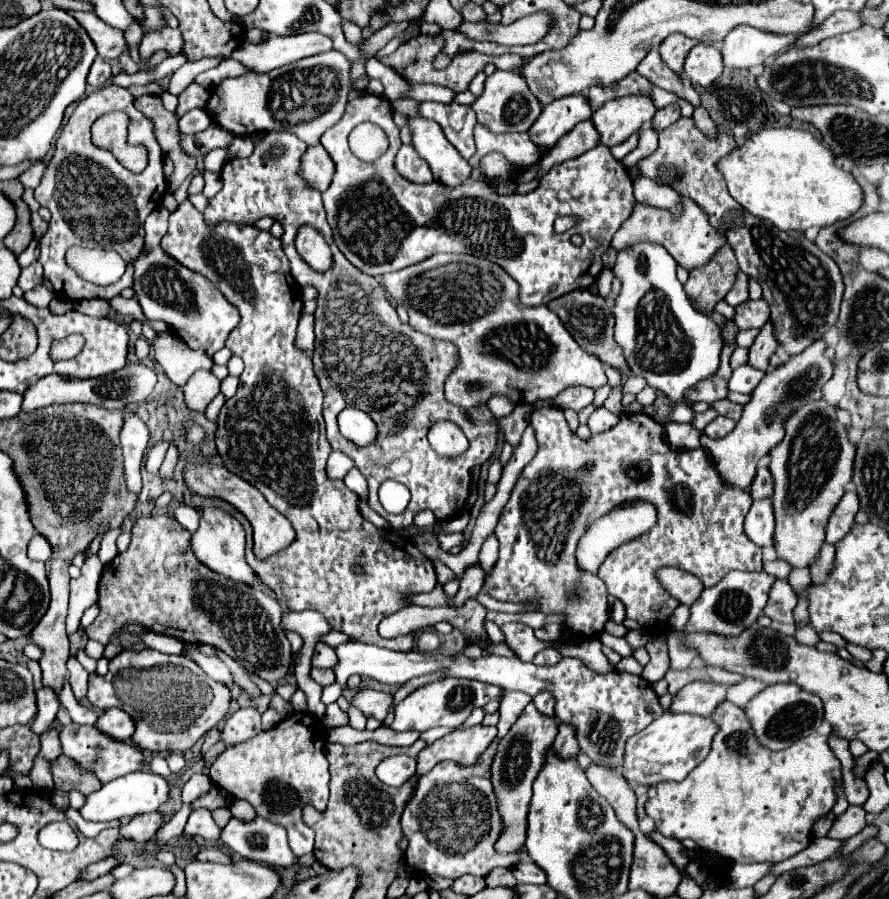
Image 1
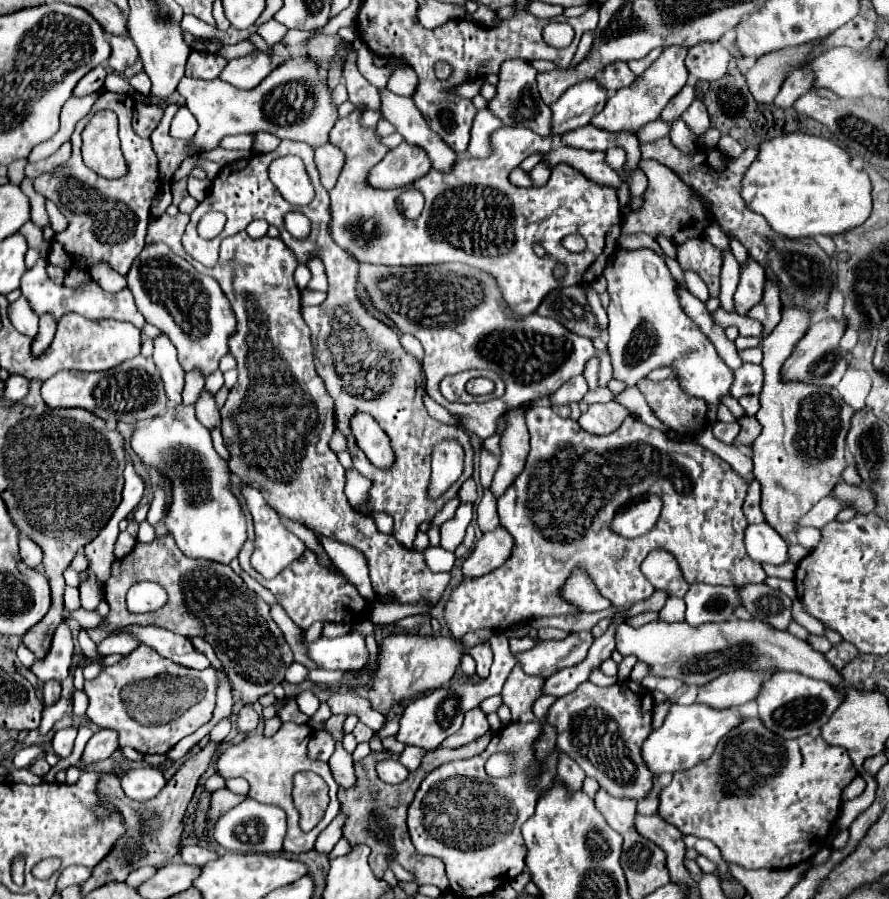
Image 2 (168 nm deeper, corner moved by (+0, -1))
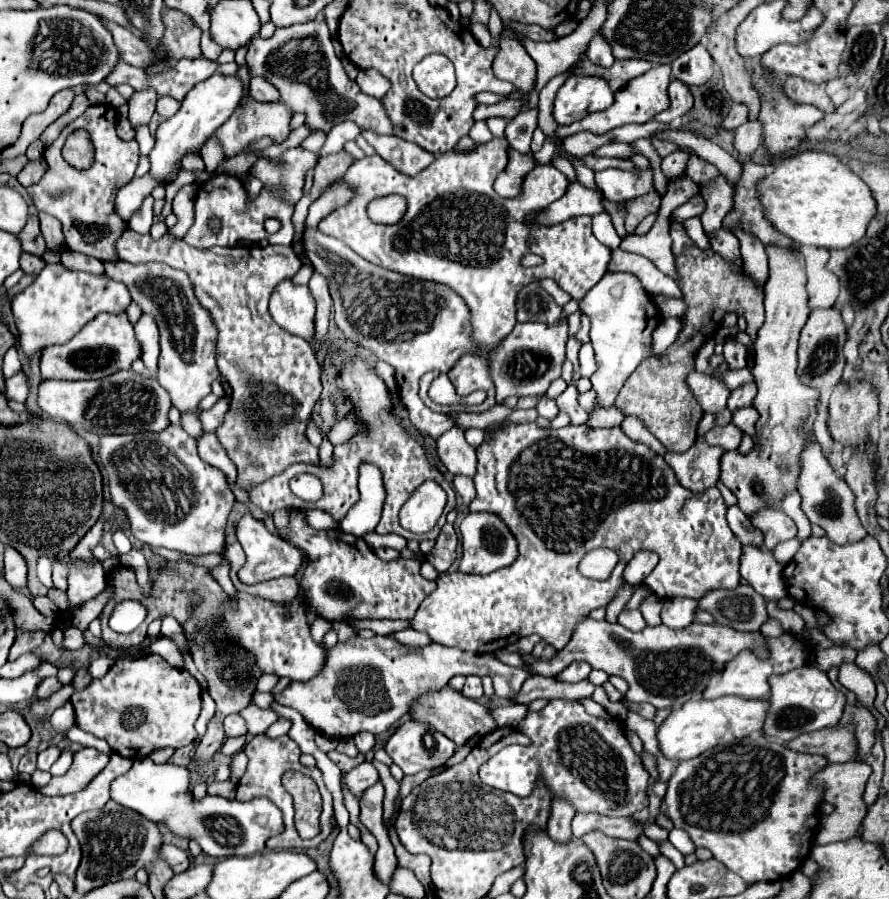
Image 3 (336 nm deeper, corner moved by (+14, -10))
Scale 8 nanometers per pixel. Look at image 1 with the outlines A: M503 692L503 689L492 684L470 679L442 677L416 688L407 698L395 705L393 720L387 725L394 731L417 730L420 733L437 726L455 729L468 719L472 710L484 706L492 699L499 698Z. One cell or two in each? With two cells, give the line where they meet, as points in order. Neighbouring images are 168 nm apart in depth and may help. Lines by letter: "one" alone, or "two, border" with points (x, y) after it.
A: one

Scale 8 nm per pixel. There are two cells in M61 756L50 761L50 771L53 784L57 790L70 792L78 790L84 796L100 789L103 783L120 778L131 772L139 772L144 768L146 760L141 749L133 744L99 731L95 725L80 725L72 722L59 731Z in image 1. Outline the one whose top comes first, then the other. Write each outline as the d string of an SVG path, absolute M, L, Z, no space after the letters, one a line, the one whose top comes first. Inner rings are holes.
M72 722L60 729L59 739L61 755L72 760L82 771L91 773L99 783L110 782L131 772L139 772L146 764L141 749L135 743L127 744L122 740L114 739L99 731L95 725L80 725Z
M64 755L50 761L49 765L53 784L57 790L67 793L70 790L78 790L78 792L87 796L103 786L103 783L99 783L98 779L95 779L91 773L82 771Z

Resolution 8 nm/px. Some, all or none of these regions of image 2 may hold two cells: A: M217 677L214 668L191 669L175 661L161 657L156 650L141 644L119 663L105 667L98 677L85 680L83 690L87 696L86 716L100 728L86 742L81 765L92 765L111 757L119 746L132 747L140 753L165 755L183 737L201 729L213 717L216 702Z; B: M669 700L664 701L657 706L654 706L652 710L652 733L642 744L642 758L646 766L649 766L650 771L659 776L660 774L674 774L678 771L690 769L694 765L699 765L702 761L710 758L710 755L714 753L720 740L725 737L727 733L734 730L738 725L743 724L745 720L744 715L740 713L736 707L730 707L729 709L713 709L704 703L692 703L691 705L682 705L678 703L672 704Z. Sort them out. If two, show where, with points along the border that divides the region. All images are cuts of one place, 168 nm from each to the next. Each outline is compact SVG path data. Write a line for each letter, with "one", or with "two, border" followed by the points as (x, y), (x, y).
A: two, border (100, 729), (110, 728), (117, 735), (119, 745)
B: two, border (673, 704), (669, 707), (661, 725), (652, 730)

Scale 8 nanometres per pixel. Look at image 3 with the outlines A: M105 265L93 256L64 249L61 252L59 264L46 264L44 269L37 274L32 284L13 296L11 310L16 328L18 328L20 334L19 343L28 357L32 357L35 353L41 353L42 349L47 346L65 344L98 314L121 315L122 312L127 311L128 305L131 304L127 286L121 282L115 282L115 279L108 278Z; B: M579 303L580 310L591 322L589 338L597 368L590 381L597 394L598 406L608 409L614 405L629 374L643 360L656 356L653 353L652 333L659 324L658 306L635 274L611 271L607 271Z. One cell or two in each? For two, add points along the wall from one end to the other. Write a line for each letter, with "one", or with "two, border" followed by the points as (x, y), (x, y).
A: two, border (60, 263), (68, 269), (105, 275)
B: one

